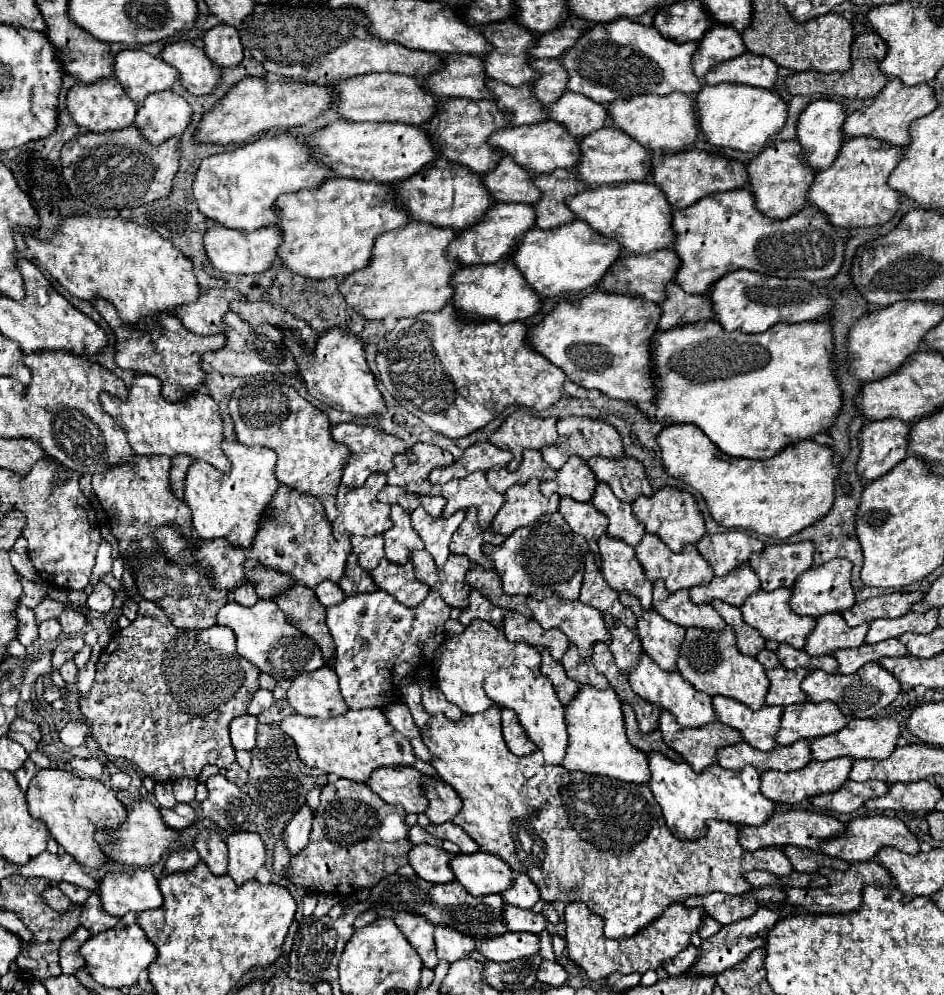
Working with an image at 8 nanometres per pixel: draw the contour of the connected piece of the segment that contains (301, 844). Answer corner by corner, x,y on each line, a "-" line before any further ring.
304,805
284,829
284,845
290,851
290,855
298,855
308,845
310,827
312,827
312,813
308,805

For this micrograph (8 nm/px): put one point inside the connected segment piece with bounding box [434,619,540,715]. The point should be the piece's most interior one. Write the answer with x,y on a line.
464,661

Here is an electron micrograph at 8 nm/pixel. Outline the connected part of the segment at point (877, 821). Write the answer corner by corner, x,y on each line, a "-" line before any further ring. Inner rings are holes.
872,815
872,817
854,819
848,825
844,835
840,835
836,839
830,839
830,841
822,841
820,851
830,855
830,857
848,861
848,863
858,863
858,861
874,859
882,847
894,847
894,849
900,849
900,851
910,853
910,855
916,855
920,851
920,845
916,841
916,837
908,831
908,827
900,819
884,817
884,815

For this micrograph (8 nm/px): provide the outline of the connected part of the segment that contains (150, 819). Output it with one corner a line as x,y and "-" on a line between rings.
136,799
132,803
126,823
114,833
114,843
112,845
110,845
110,837
104,831
98,831
96,839
98,839
98,843
102,843
102,849
106,849
110,859
126,863
126,865
136,865
136,867
142,867
142,869
148,869
148,867
156,865
166,851
170,851
176,843
180,843
178,837
176,837
176,829
168,827
162,821
160,809
154,807
146,799

